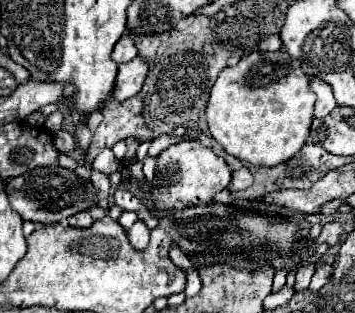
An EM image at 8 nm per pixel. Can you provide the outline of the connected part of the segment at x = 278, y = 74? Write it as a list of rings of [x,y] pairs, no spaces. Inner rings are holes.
[[[254,51],[240,59],[236,67],[226,67],[220,73],[208,99],[206,117],[212,137],[228,155],[238,157],[246,165],[274,167],[282,161],[288,161],[302,149],[314,119],[314,101],[316,99],[310,91],[310,79],[302,71],[298,59],[290,57],[286,51]]]

